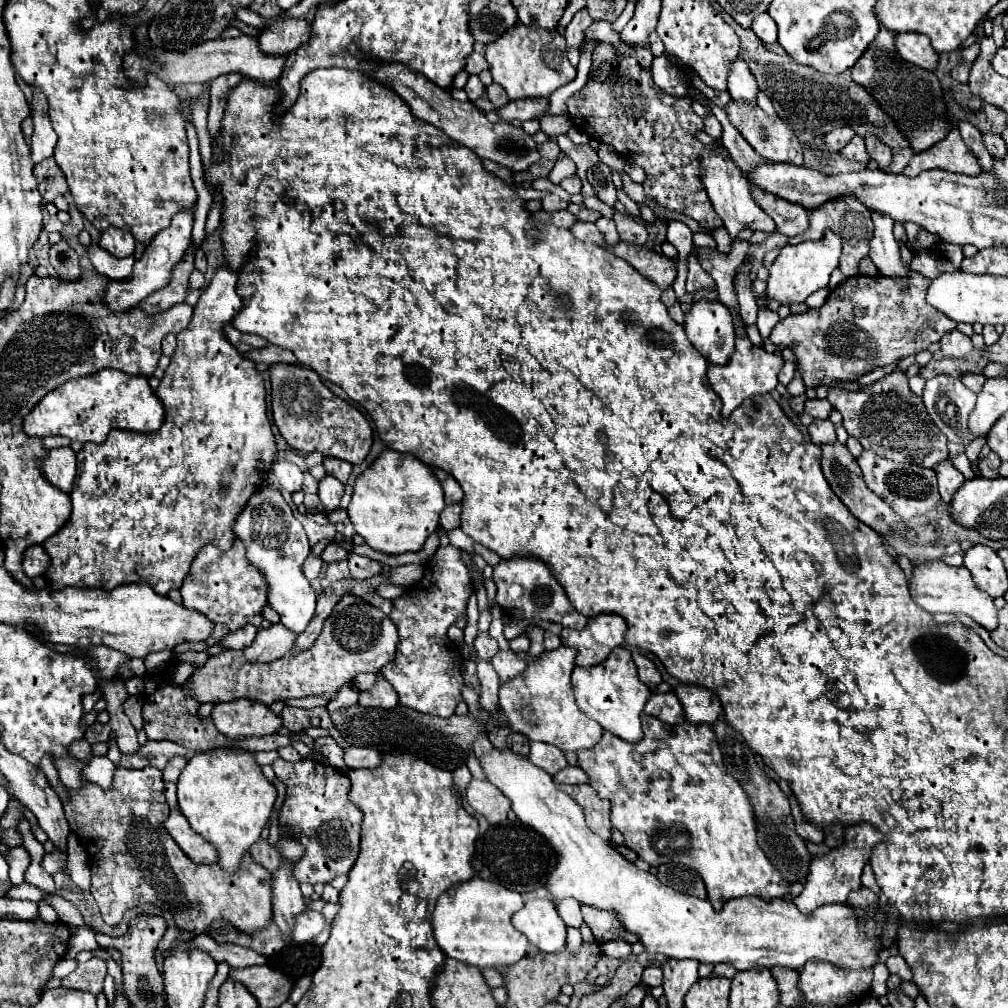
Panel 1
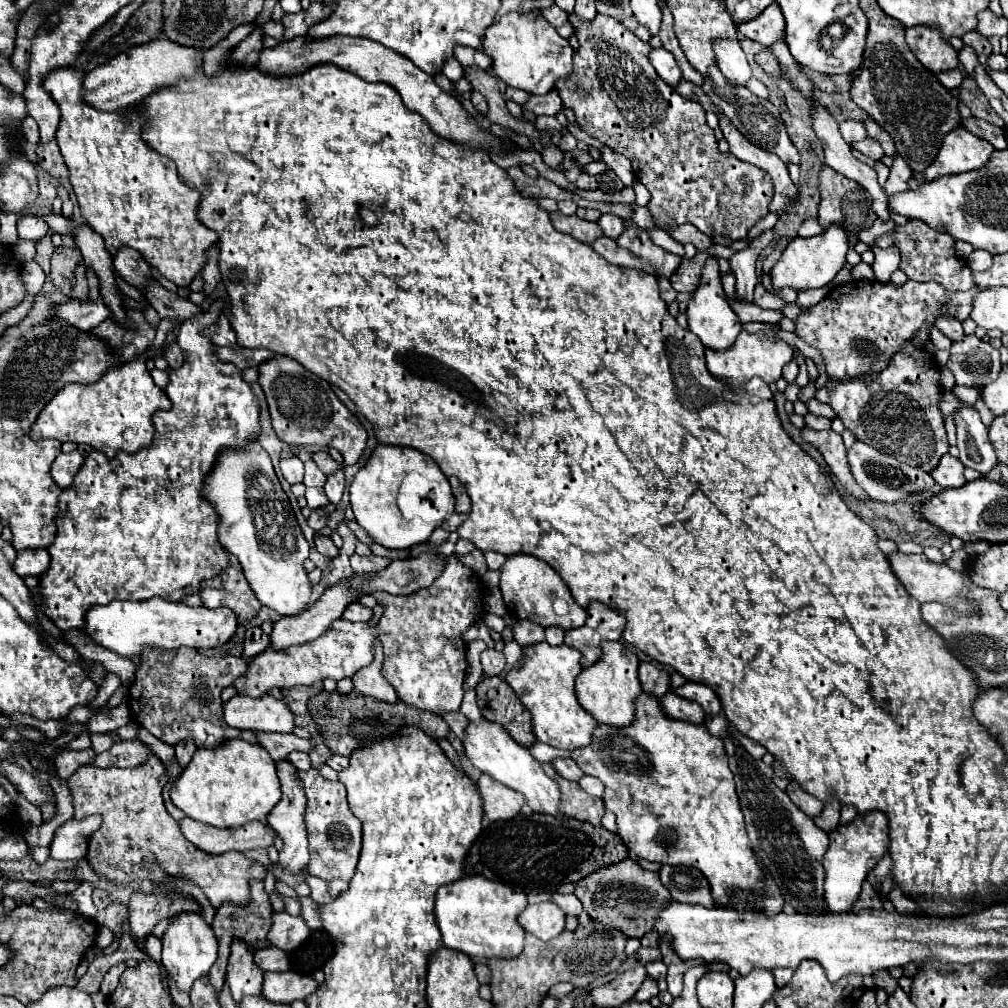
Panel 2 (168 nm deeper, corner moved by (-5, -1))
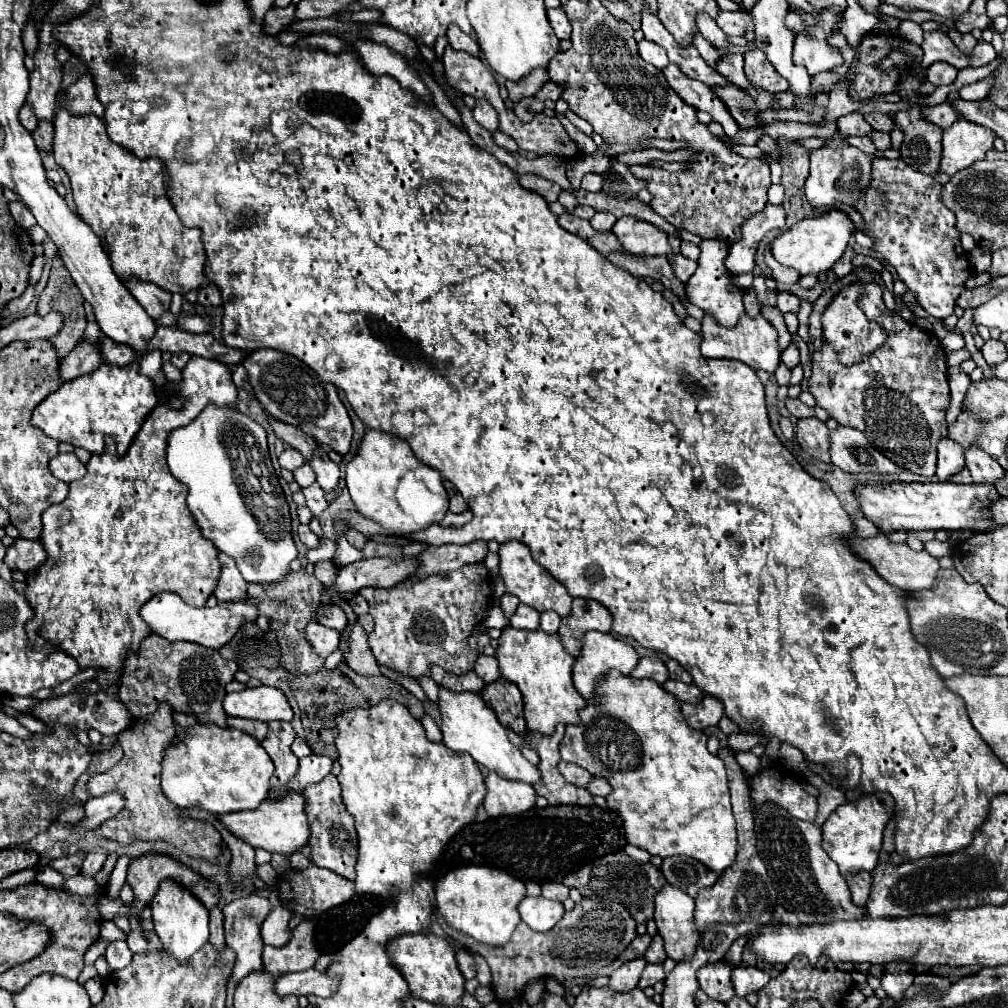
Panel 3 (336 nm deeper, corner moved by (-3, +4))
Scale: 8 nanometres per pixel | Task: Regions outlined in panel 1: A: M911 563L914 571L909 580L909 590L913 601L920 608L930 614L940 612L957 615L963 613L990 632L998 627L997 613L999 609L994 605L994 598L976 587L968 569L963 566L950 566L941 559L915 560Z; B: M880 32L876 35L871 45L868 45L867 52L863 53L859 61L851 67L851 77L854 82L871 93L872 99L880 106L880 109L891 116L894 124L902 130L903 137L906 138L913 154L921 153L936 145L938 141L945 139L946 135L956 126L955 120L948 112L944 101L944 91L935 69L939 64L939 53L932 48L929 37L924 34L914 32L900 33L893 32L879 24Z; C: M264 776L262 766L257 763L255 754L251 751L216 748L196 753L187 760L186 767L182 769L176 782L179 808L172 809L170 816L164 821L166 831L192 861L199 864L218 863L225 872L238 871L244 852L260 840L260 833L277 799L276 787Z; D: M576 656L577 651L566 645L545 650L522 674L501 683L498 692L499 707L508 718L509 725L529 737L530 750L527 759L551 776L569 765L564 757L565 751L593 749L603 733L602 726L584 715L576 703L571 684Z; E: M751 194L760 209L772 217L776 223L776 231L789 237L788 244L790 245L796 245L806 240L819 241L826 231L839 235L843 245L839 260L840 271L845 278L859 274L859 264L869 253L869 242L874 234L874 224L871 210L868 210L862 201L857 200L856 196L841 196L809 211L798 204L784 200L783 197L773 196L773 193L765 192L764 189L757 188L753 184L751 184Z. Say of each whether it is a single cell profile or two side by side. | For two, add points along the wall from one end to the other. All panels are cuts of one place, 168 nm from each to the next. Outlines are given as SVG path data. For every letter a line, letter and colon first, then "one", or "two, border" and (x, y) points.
A: one
B: two, border (897, 34), (895, 38), (897, 52), (905, 60), (934, 72)
C: two, border (179, 808), (178, 810), (187, 822), (216, 849), (218, 862)
D: two, border (530, 742), (532, 740), (548, 742), (563, 752)
E: two, border (810, 211), (808, 213), (808, 224), (803, 232), (789, 237)

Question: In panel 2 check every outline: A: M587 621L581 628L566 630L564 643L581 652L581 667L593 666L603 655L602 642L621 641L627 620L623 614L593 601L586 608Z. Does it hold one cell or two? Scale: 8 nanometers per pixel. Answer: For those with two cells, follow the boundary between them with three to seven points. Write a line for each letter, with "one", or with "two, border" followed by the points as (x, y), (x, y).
A: one

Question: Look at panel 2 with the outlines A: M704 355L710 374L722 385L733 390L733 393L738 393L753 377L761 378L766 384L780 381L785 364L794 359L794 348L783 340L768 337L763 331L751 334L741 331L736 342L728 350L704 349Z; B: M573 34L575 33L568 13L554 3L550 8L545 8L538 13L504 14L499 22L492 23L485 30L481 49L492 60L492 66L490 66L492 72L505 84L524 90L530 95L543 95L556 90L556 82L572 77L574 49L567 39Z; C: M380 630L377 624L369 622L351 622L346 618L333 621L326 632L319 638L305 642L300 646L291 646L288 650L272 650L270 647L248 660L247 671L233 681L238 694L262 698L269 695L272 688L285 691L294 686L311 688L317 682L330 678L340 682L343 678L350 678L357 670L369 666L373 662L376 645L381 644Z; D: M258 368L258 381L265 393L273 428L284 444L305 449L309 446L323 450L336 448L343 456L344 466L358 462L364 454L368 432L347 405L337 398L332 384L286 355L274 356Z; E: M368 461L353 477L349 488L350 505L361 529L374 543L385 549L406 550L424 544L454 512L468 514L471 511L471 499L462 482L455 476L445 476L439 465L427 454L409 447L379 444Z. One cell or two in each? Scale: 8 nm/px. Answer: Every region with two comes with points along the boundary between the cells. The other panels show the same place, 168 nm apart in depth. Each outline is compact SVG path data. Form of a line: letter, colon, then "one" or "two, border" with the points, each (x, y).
A: one
B: two, border (537, 14), (547, 20), (566, 39)
C: one
D: one
E: two, border (448, 477), (454, 497), (454, 511)

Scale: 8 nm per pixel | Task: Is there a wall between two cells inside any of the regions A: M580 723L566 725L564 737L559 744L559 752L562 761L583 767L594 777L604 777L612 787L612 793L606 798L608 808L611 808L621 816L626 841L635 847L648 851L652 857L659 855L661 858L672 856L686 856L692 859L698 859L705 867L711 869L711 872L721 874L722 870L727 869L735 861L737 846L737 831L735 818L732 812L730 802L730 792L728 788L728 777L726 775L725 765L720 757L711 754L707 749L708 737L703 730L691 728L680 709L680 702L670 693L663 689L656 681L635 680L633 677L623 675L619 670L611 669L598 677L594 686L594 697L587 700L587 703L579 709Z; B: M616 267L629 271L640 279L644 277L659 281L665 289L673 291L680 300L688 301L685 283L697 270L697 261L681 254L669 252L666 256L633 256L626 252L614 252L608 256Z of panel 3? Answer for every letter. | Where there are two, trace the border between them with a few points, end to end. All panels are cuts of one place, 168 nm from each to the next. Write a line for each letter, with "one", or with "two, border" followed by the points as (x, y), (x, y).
A: one
B: two, border (666, 256), (673, 273), (683, 284)

